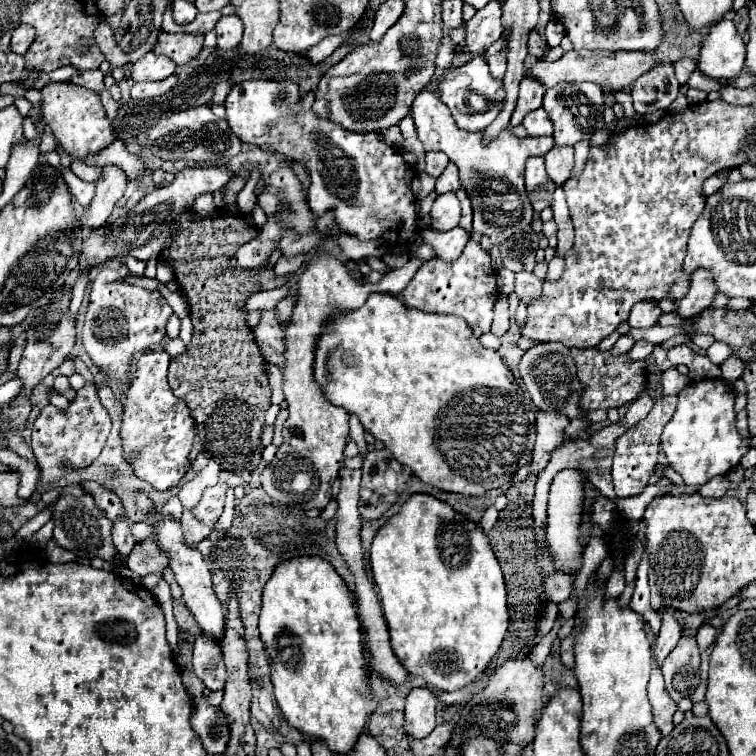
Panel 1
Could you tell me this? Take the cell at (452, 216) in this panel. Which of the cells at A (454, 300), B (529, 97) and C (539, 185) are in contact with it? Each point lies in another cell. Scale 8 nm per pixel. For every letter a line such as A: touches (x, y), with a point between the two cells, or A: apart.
A: apart
B: apart
C: apart

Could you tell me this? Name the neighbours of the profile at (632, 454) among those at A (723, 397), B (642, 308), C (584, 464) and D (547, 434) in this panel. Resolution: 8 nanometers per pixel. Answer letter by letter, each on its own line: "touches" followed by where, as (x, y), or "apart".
A: touches (667, 422)
B: apart
C: touches (614, 447)
D: apart

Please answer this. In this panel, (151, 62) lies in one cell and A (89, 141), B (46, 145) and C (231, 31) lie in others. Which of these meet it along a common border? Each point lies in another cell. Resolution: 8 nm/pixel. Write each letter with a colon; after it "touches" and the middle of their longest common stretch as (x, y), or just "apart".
A: apart
B: apart
C: apart

